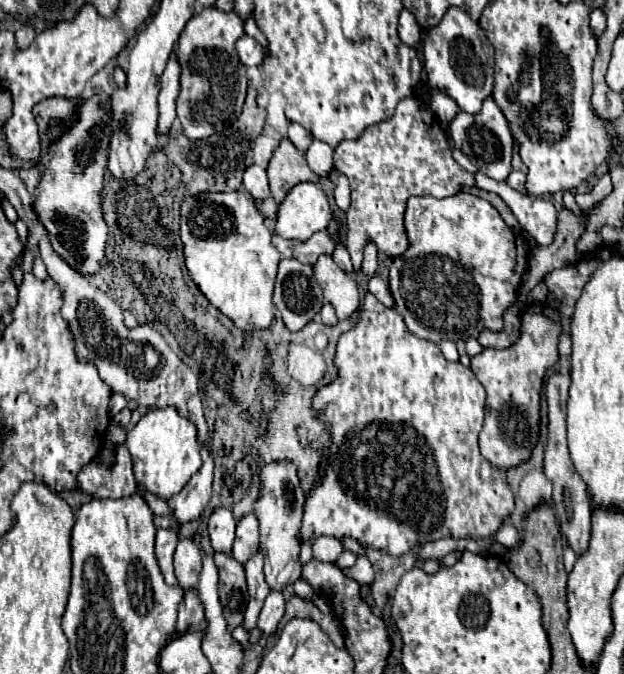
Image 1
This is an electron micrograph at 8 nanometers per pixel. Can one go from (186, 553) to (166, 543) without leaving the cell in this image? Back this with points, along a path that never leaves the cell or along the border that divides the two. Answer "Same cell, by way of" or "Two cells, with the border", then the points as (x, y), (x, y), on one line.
Two cells, with the border (178, 585), (178, 580), (174, 573), (174, 555), (180, 540)

